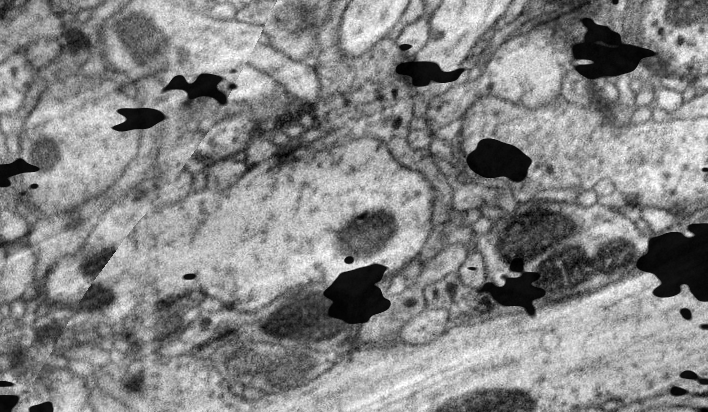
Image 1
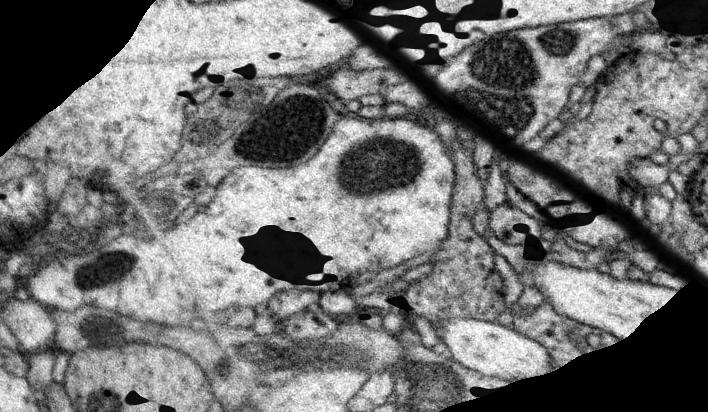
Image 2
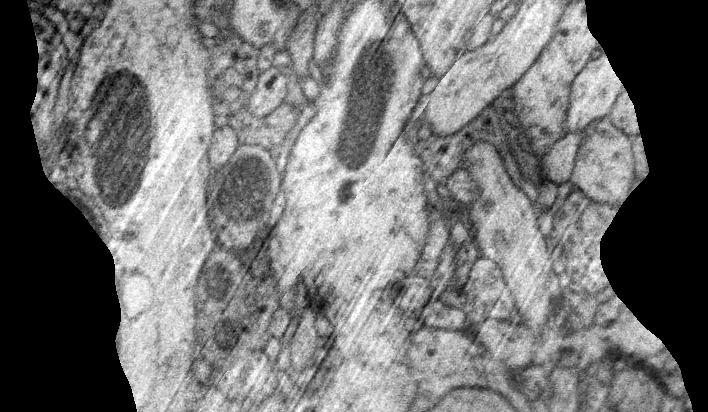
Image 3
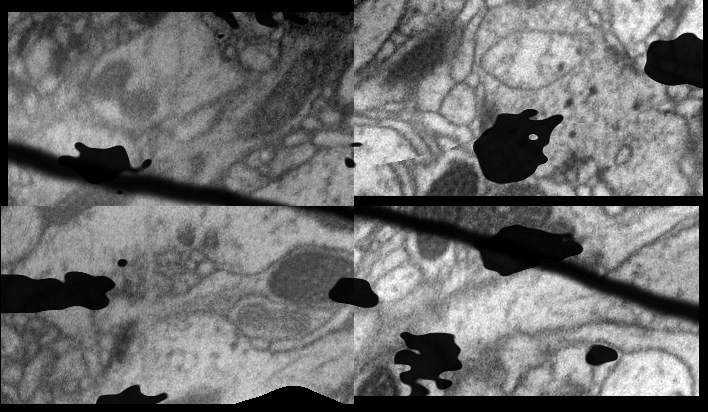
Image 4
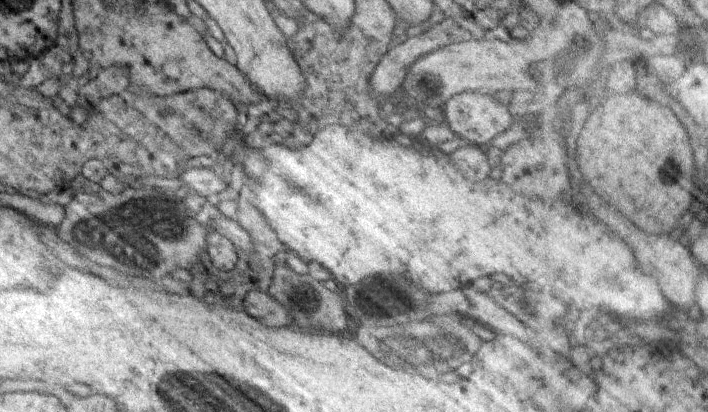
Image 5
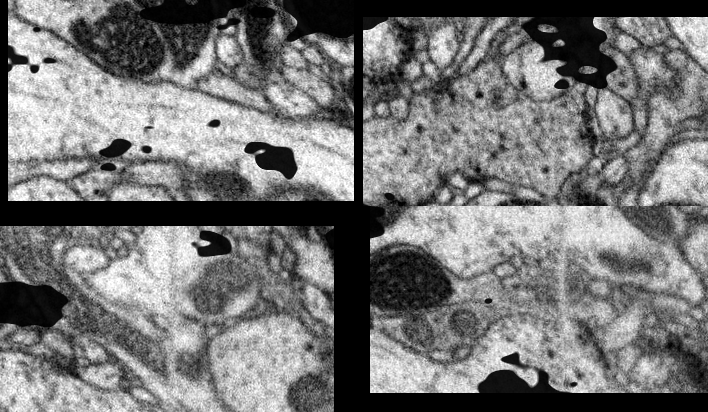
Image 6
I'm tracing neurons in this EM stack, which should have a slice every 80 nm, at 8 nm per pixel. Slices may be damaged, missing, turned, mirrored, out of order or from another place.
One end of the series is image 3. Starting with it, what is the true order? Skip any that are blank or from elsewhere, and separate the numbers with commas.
3, 5, 1, 2, 6, 4

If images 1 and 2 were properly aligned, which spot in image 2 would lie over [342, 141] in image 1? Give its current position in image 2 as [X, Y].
[409, 260]

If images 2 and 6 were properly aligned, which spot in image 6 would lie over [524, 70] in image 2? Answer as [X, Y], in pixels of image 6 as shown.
[124, 26]

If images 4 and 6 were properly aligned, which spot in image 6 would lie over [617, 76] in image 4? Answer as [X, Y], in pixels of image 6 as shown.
[459, 91]

